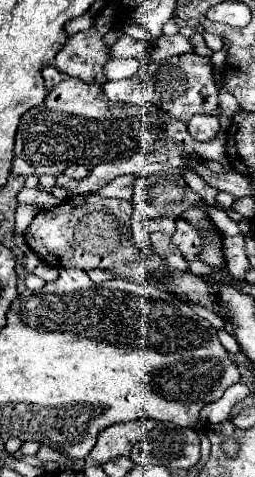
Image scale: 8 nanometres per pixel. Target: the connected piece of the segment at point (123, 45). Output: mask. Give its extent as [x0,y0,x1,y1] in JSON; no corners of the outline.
[111,35,147,59]

